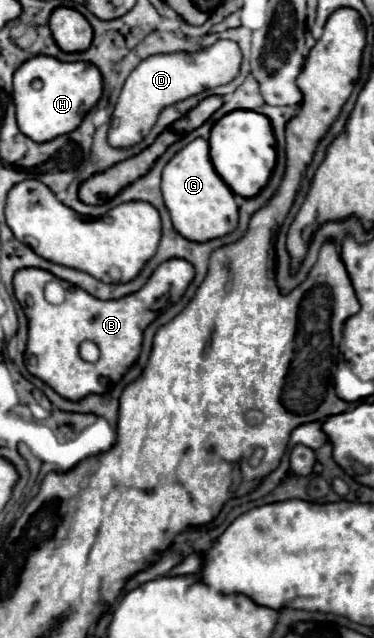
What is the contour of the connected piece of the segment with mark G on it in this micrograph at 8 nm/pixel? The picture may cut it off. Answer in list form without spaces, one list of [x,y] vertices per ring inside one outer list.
[[[196,138],[194,142],[184,146],[178,154],[174,154],[170,164],[166,164],[162,172],[162,196],[166,200],[174,228],[188,240],[208,242],[212,238],[228,234],[238,224],[238,206],[234,202],[234,192],[214,170],[208,142],[204,138]]]

